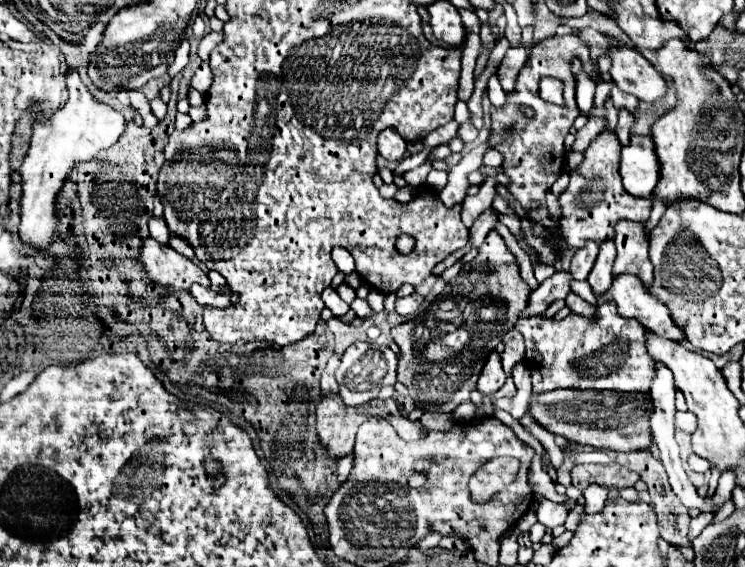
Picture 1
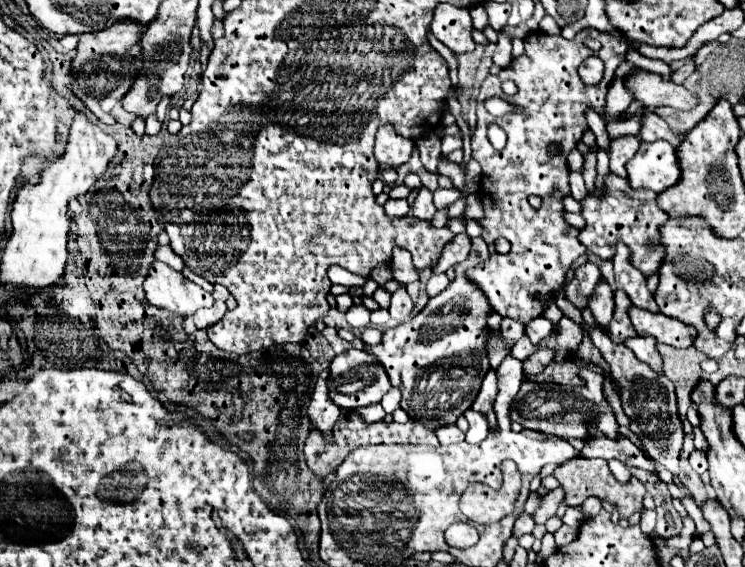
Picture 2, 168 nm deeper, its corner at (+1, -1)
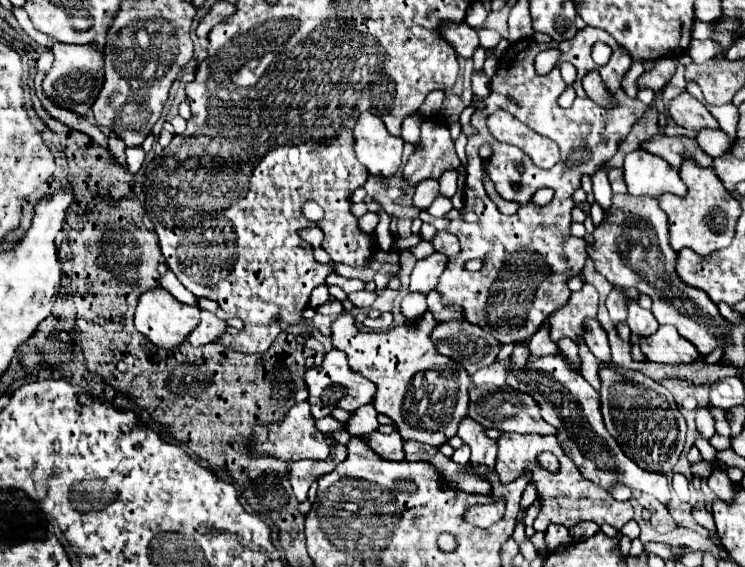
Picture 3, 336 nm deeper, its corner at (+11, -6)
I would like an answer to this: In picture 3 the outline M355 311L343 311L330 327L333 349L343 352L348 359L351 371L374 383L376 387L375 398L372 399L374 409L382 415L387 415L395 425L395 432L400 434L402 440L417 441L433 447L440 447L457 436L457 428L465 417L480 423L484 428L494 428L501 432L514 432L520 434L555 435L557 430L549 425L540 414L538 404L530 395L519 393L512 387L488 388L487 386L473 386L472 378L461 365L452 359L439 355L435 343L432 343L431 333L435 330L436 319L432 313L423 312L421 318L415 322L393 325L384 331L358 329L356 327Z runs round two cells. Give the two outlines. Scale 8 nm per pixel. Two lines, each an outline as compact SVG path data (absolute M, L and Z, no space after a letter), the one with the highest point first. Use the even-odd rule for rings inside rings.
M343 311L332 323L329 335L332 337L333 349L338 349L346 355L351 371L374 383L376 394L371 405L377 413L390 417L396 427L395 432L398 432L405 442L417 441L438 448L457 436L461 420L467 417L468 391L473 386L472 378L461 365L436 351L431 333L437 322L432 313L423 312L421 318L415 322L393 325L391 329L384 331L358 329L355 314L355 311Z
M472 386L469 393L467 417L480 423L484 428L494 428L501 432L514 432L520 434L555 435L557 430L549 425L540 414L538 404L530 395L519 393L512 387L488 388L487 386Z

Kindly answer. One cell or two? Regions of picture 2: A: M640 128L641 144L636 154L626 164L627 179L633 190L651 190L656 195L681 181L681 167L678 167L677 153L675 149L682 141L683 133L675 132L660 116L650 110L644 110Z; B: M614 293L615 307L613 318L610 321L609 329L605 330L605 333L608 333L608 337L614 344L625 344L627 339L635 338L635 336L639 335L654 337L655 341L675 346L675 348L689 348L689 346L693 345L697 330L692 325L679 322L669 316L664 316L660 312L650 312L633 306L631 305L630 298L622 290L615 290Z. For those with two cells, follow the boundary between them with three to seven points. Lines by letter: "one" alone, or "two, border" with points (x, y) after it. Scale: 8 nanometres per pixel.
A: two, border (641, 141), (649, 142), (655, 139), (665, 139), (674, 149)
B: two, border (631, 305), (627, 309), (627, 313), (631, 324), (638, 334)

